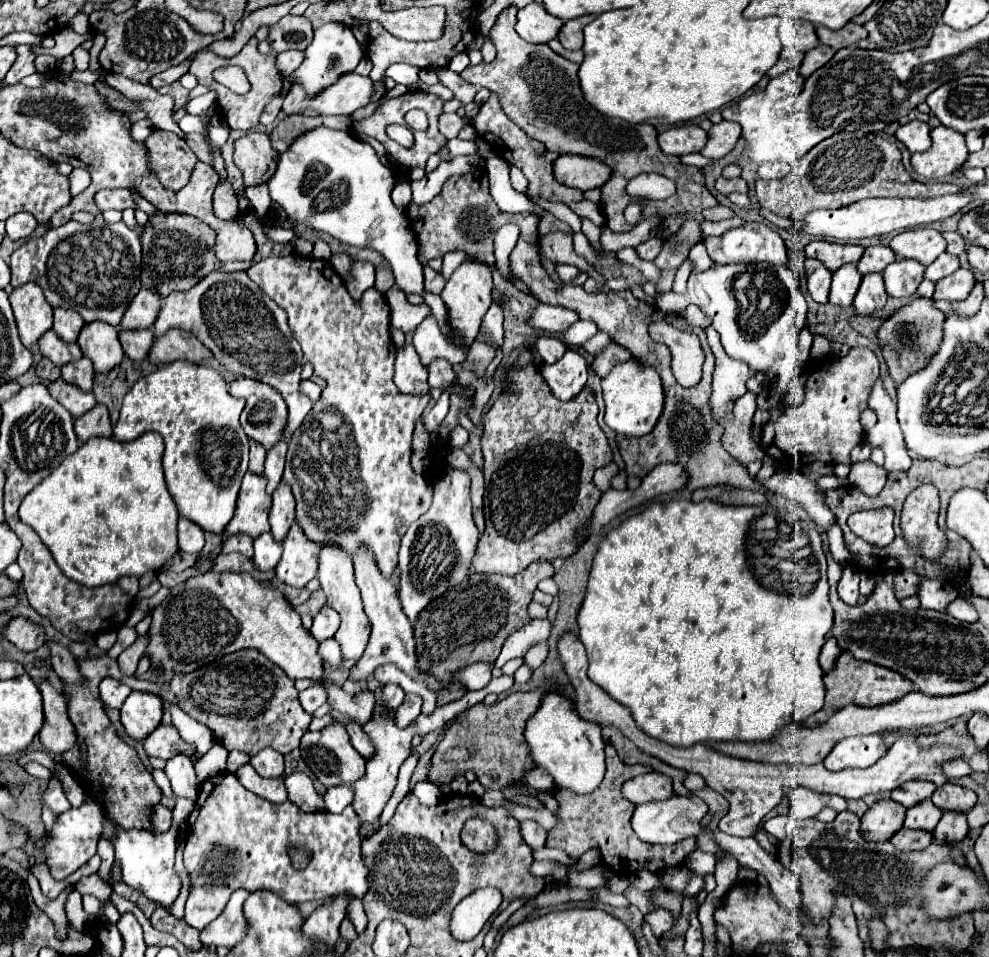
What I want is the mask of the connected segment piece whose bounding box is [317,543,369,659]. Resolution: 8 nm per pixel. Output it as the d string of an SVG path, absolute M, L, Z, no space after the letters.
M331 543L321 545L317 579L321 581L321 587L327 595L327 605L341 615L341 627L335 633L335 639L341 645L343 657L361 659L361 653L365 651L365 645L369 643L369 617L365 617L365 611L361 609L361 593L353 581L353 563L341 545L331 545Z

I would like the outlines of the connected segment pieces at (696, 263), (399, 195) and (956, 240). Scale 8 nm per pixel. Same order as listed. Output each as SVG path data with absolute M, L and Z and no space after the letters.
M697 243L697 245L691 249L689 259L693 261L693 273L697 273L697 271L705 271L705 269L709 269L709 267L713 265L713 261L709 259L707 249L705 249L703 243Z
M409 183L397 185L397 187L393 189L391 197L393 197L393 203L395 203L397 209L405 209L405 205L409 205L409 201L411 201L411 189L409 189Z
M945 231L943 237L945 237L945 241L947 241L947 253L959 255L959 253L965 251L965 241L963 241L963 237L961 237L959 233L947 233L947 231Z

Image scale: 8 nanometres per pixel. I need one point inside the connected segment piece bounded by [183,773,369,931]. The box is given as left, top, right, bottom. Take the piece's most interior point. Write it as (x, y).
(236, 840)

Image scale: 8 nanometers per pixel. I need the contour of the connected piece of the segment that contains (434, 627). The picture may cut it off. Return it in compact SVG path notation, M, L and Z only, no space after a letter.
M537 561L513 577L473 573L465 581L449 587L447 593L433 599L419 613L413 623L417 669L443 683L443 689L437 693L437 707L457 701L467 693L463 685L453 681L453 673L479 661L493 663L499 657L505 639L531 621L527 605L531 603L539 577L547 579L553 575L555 569L549 561Z

